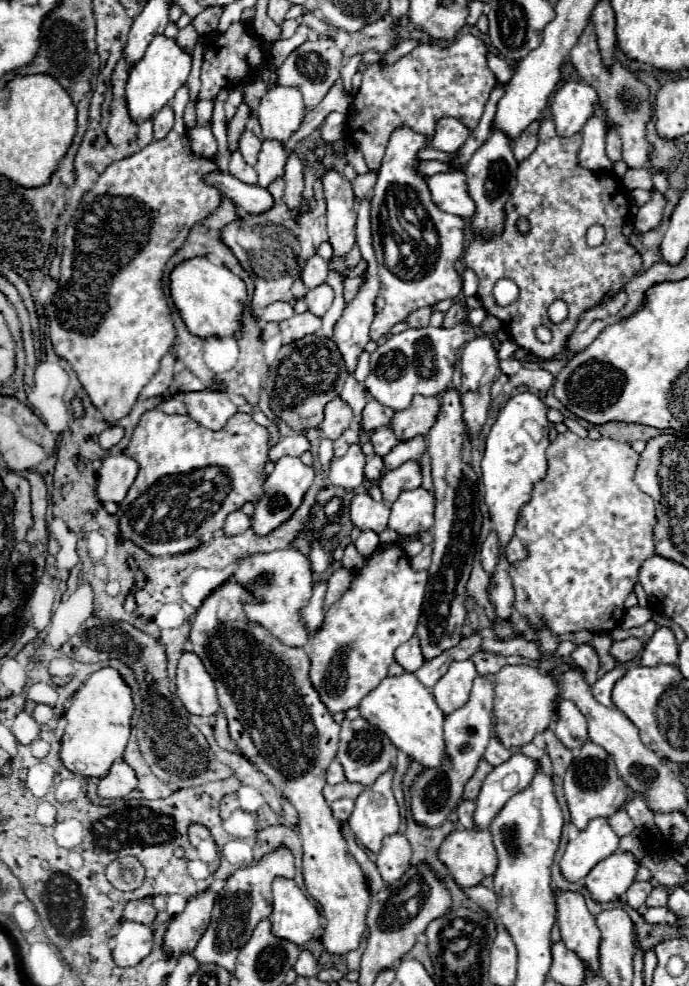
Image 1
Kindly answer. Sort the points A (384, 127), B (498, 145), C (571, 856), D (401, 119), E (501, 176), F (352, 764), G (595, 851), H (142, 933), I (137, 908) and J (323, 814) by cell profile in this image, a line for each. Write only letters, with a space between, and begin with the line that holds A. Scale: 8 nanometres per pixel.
A D
B E
C G
F
H
I
J

